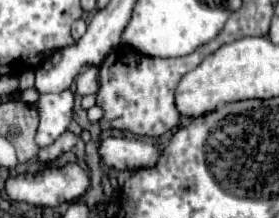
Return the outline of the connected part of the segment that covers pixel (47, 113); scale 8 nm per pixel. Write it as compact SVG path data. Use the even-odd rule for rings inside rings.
M65 90L61 94L43 94L35 102L35 108L39 110L39 130L35 136L35 142L43 148L53 144L69 126L73 118L73 104L75 94L71 90Z

